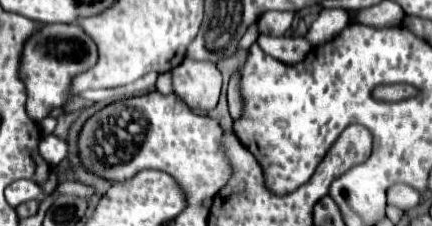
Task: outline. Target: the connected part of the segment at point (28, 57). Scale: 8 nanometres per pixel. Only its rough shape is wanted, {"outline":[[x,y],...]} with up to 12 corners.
{"outline":[[42,24],[22,48],[26,110],[40,122],[96,64],[76,24]]}

